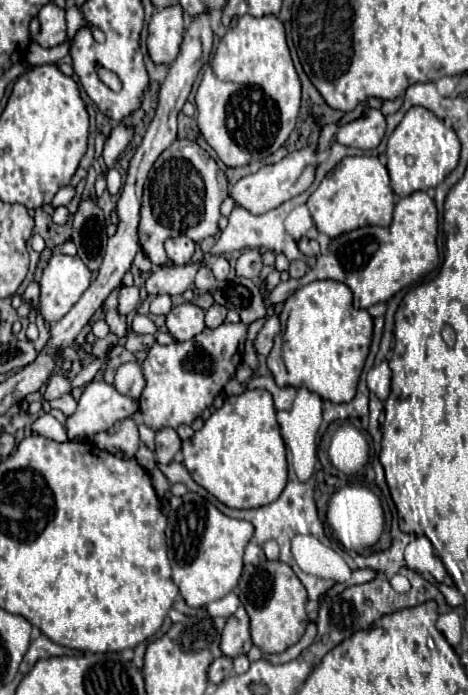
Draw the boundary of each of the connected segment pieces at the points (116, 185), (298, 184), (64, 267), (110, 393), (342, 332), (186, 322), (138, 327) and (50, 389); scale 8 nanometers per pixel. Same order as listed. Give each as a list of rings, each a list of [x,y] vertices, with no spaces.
[[[112,166],[112,168],[108,168],[108,172],[106,172],[106,180],[108,180],[108,194],[110,196],[116,196],[116,194],[120,194],[120,188],[122,188],[122,178],[120,178],[120,172]]]
[[[304,146],[304,148],[284,156],[280,162],[262,166],[256,174],[244,176],[236,184],[232,184],[230,196],[234,198],[236,204],[240,204],[242,208],[246,208],[252,214],[268,212],[280,204],[284,204],[286,200],[302,194],[314,182],[314,172],[316,172],[316,146]]]
[[[54,254],[44,268],[40,286],[40,310],[46,322],[60,320],[90,286],[92,272],[80,256]]]
[[[90,382],[76,406],[76,412],[66,416],[66,434],[70,442],[86,442],[86,440],[94,440],[94,436],[98,432],[106,432],[110,426],[114,426],[116,422],[132,416],[138,410],[138,400],[128,400],[128,396],[120,396],[116,392],[114,386],[106,384],[106,382]]]
[[[314,280],[300,286],[292,298],[285,301],[280,314],[282,324],[286,315],[289,316],[282,346],[284,360],[280,360],[282,332],[274,338],[274,348],[268,354],[268,368],[272,370],[276,384],[280,387],[306,386],[330,402],[352,400],[372,342],[372,316],[366,310],[356,310],[352,306],[352,290],[336,280]]]
[[[188,302],[174,306],[166,316],[166,326],[176,340],[190,340],[192,336],[198,336],[204,330],[204,310]]]
[[[136,314],[136,316],[132,318],[132,332],[134,332],[134,334],[156,334],[156,326],[150,322],[148,316]]]
[[[59,373],[53,374],[46,386],[46,391],[43,395],[43,400],[51,401],[65,393],[71,392],[71,381],[68,378],[63,377]]]

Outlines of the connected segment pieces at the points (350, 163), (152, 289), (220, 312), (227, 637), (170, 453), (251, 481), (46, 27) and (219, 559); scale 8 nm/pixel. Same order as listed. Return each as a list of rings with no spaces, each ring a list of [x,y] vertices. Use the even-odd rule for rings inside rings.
[[[348,156],[344,158],[312,192],[306,202],[318,232],[328,238],[338,238],[344,232],[362,226],[388,226],[392,222],[394,192],[390,188],[390,178],[386,166],[374,156]]]
[[[202,260],[202,262],[188,262],[186,266],[158,266],[146,280],[146,290],[152,296],[182,294],[192,286],[198,268],[204,264],[206,262]]]
[[[212,304],[206,310],[206,326],[208,328],[216,328],[226,320],[226,308],[222,304]]]
[[[242,606],[228,618],[224,632],[222,632],[222,642],[220,648],[226,656],[236,658],[238,654],[246,654],[252,646],[250,638],[250,618]]]
[[[162,428],[156,432],[156,460],[158,464],[170,464],[180,450],[180,438],[174,428]]]
[[[244,390],[240,396],[226,398],[224,406],[218,408],[192,438],[182,442],[184,464],[200,486],[204,486],[212,496],[230,508],[260,508],[276,500],[284,490],[288,468],[286,468],[286,444],[280,436],[280,426],[276,422],[276,410],[272,396],[264,390]]]
[[[54,2],[46,4],[40,14],[40,34],[36,38],[36,42],[42,48],[54,48],[62,42],[66,42],[66,18],[64,18],[64,10],[58,8]]]
[[[194,492],[170,498],[168,512],[168,558],[172,580],[180,588],[188,606],[200,608],[208,602],[220,600],[232,592],[242,574],[244,548],[254,534],[254,526],[248,520],[236,520],[222,514],[214,504]]]

